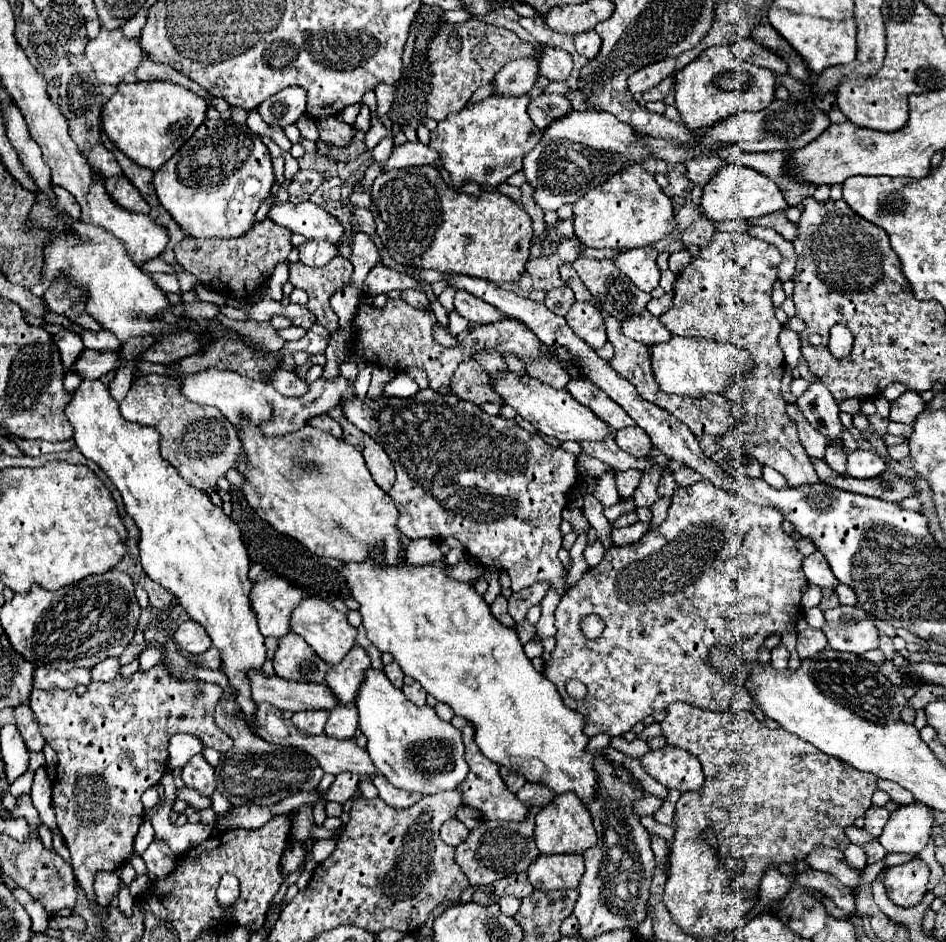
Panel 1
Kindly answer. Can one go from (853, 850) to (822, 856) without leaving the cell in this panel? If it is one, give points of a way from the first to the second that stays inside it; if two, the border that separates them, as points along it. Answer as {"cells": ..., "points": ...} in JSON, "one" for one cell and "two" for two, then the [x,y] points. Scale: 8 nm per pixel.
{"cells":"two","points":[[843,850],[845,862],[849,864],[851,868],[854,868],[856,871],[860,872]]}

